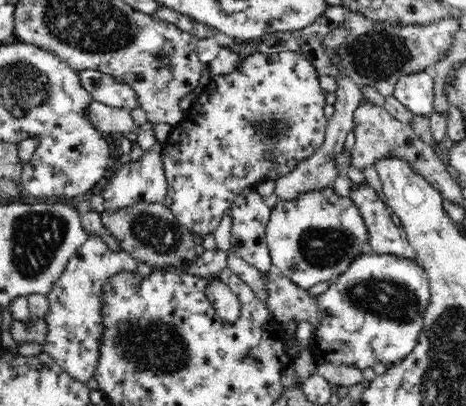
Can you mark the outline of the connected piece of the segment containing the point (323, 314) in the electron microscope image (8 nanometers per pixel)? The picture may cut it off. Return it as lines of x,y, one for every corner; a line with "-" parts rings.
367,249
358,251
356,255
352,257
352,260
349,261
348,267
340,272
340,275
336,275
336,279
330,283
328,289
312,298
313,317
312,321
310,321
312,327
307,350
319,363
328,362
332,365
344,366
347,367
347,369
360,371
364,371
364,369
368,369
368,367
374,367
376,363
384,363
384,365
389,368
390,366
395,366
400,362
406,361
412,354
412,351
415,351
415,347
419,342
420,332
423,330
425,315
427,314
427,309
431,302
430,286
429,277
425,269
420,267
420,264
410,256
390,255

